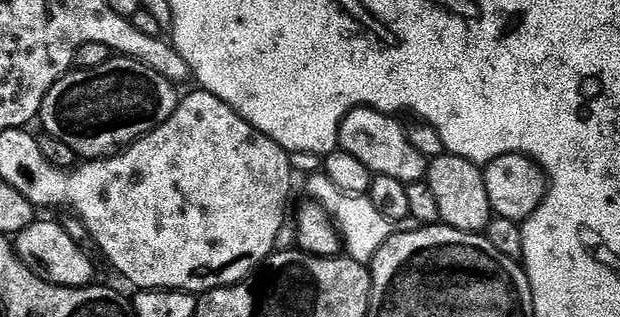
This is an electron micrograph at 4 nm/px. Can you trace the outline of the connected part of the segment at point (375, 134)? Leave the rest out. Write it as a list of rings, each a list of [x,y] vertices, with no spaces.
[[[357,108],[353,112],[347,113],[341,122],[341,127],[337,130],[337,142],[340,151],[352,154],[354,158],[359,158],[367,170],[371,170],[374,176],[386,176],[387,178],[399,178],[399,182],[404,184],[416,184],[424,181],[427,176],[427,158],[407,142],[405,124],[400,119],[392,115],[378,112],[376,108]]]

